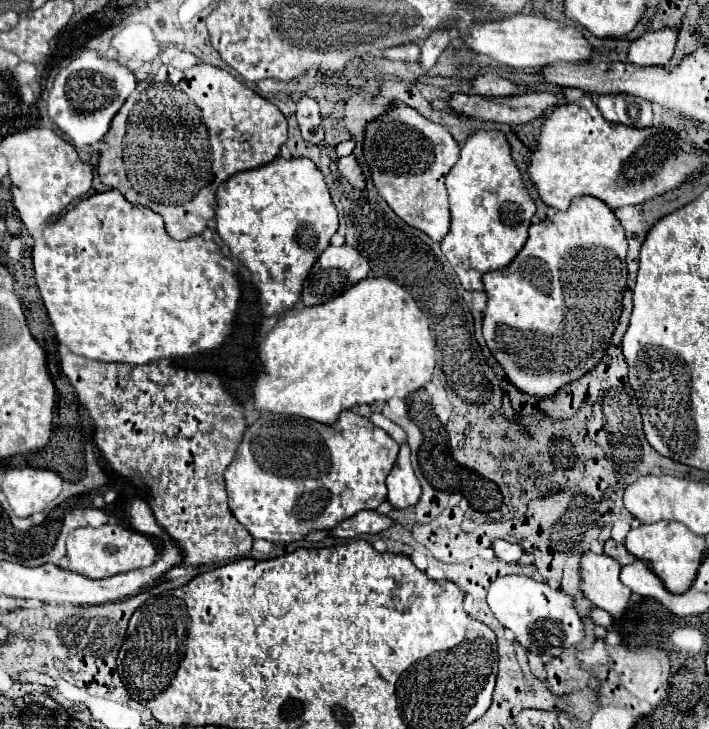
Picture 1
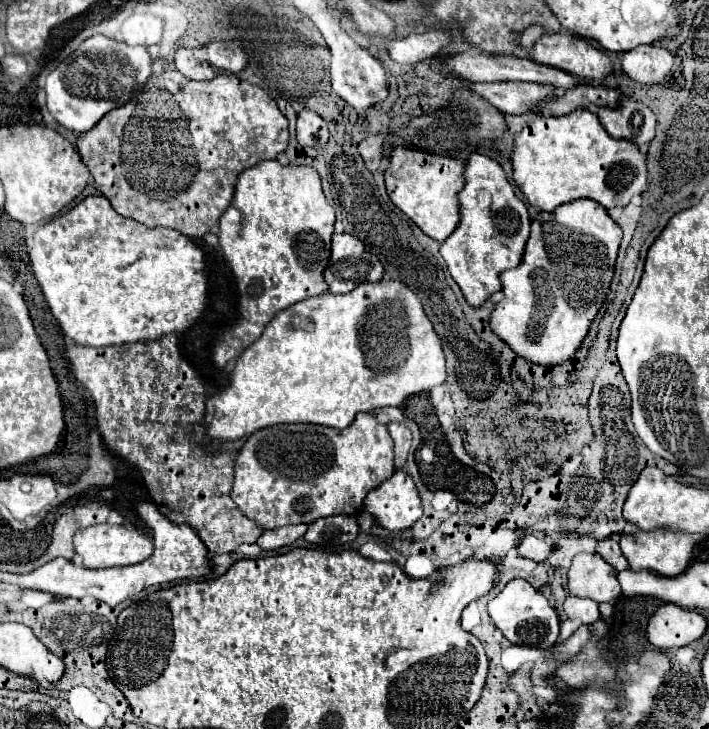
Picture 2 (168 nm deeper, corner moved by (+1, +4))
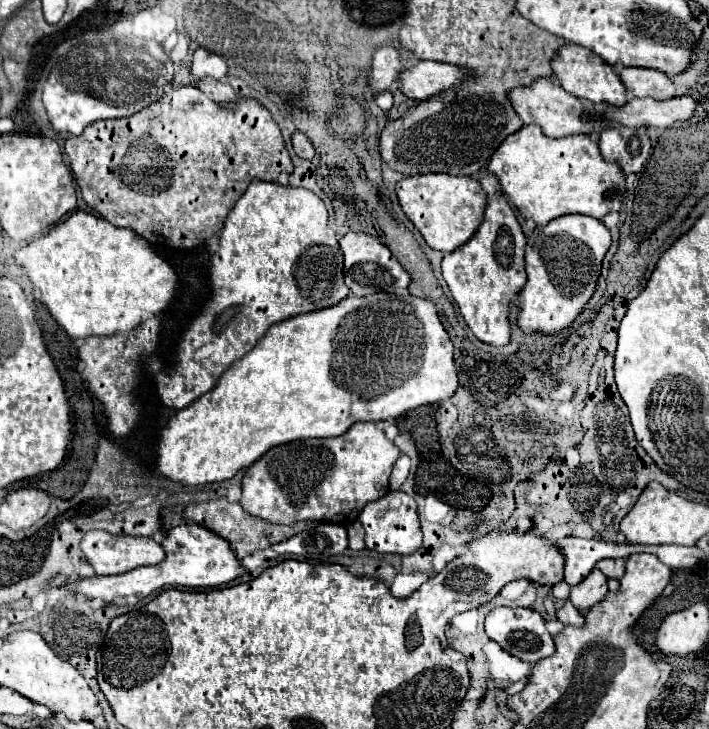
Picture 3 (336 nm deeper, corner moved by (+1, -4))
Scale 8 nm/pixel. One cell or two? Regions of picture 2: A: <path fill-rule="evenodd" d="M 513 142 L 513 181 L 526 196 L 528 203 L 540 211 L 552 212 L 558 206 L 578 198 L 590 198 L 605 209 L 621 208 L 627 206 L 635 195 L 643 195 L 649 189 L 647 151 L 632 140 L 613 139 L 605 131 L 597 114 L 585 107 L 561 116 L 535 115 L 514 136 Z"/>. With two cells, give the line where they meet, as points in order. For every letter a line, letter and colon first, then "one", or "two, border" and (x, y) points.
A: one

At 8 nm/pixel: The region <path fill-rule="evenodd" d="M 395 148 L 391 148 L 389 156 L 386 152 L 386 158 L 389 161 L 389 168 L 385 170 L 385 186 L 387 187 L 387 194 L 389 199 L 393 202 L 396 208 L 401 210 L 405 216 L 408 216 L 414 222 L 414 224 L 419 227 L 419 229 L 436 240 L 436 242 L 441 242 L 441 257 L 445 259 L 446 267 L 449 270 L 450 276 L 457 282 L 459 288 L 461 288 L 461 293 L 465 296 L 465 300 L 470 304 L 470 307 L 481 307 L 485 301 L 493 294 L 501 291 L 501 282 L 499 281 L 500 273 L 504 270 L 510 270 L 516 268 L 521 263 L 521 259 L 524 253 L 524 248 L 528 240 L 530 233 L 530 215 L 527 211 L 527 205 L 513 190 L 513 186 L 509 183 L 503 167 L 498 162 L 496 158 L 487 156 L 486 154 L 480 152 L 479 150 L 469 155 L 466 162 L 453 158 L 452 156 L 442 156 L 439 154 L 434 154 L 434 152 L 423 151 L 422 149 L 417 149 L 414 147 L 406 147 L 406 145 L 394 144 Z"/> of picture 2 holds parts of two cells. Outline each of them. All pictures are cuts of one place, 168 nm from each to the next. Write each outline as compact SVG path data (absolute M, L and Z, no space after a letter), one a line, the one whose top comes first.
M394 144L395 148L391 148L389 156L386 152L386 158L389 161L389 168L385 170L385 186L389 199L396 208L401 210L405 216L408 216L419 227L419 229L436 240L443 243L455 230L460 220L459 205L457 194L463 189L464 180L462 173L465 164L462 160L453 158L452 156L442 156L434 154L434 152L423 151L414 147L406 147L406 145Z
M479 150L469 155L462 173L463 189L457 194L460 220L452 234L441 244L441 257L445 259L450 276L457 282L470 307L481 307L493 294L501 291L500 273L516 268L521 263L530 233L530 215L527 205L513 190L503 167L496 158Z

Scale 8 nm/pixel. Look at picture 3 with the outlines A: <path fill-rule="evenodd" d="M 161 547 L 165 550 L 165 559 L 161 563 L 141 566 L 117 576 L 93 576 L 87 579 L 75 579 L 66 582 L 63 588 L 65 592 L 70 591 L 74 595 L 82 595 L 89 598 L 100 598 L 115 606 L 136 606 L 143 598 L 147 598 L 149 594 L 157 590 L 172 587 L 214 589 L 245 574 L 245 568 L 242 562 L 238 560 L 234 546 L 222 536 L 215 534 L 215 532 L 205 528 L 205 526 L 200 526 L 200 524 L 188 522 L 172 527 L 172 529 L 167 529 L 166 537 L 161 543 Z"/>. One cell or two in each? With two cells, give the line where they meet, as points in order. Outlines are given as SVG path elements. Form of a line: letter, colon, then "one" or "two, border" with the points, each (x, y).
A: one

